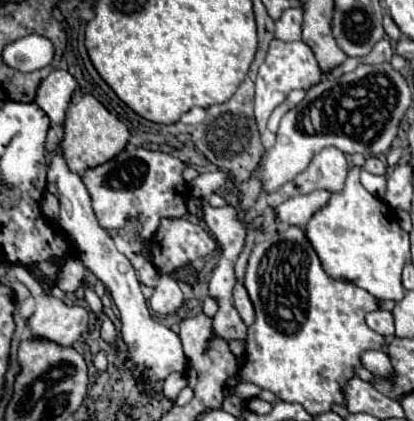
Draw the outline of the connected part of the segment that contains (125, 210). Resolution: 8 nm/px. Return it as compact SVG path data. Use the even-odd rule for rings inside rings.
M125 148L115 158L85 170L83 184L93 200L95 216L105 230L119 230L125 218L137 218L141 222L141 238L149 240L159 228L161 218L185 216L189 186L181 172L185 164L165 152L153 152L147 148Z

